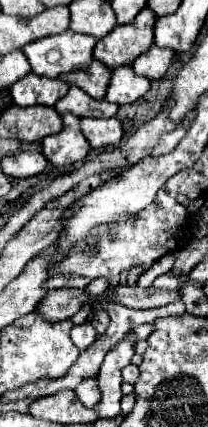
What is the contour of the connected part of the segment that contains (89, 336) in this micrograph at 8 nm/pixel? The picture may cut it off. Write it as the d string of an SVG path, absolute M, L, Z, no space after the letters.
M91 323L75 325L75 327L71 329L71 339L73 339L73 343L75 343L77 349L85 351L85 349L89 349L89 345L97 339L97 331L93 329Z

